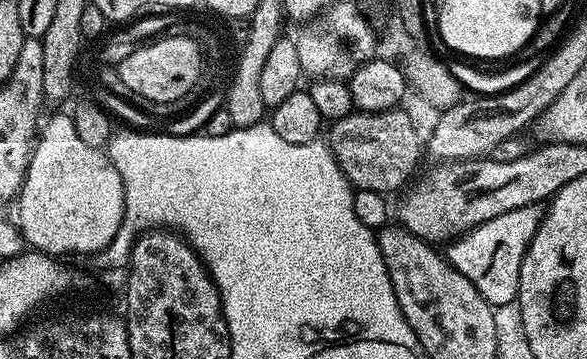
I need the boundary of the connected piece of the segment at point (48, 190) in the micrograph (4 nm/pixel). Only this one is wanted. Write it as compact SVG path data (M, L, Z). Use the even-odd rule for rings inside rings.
M70 113L55 114L38 127L35 148L17 199L17 225L32 251L52 256L94 256L117 236L123 221L123 185L106 149L89 148L77 136Z

